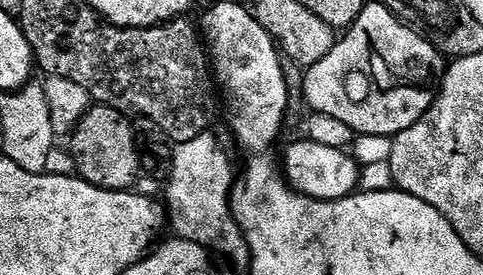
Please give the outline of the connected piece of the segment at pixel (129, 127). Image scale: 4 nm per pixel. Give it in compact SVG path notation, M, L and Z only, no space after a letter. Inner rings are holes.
M92 105L69 136L75 174L102 190L131 190L141 174L132 119L108 106Z

